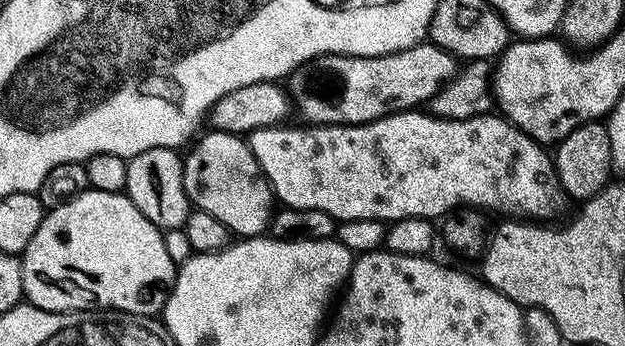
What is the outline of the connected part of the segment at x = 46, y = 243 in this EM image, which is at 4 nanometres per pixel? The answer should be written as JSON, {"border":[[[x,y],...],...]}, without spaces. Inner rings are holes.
{"border":[[[88,188],[84,195],[76,195],[68,203],[49,210],[43,216],[32,243],[21,254],[24,275],[24,297],[29,304],[70,313],[73,309],[96,309],[115,313],[135,313],[153,317],[166,308],[170,290],[174,288],[176,266],[164,247],[163,230],[157,229],[149,219],[130,202],[125,192],[96,191]]]}

